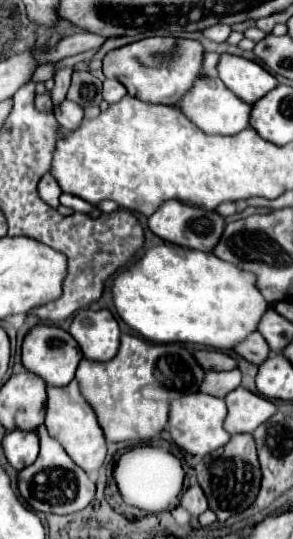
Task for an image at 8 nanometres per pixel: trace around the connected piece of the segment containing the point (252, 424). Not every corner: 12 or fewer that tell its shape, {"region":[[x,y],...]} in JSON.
{"region":[[238,386],[226,398],[226,430],[252,434],[276,404]]}

